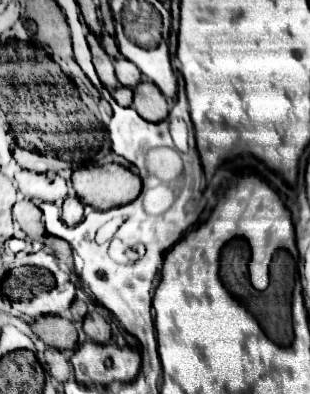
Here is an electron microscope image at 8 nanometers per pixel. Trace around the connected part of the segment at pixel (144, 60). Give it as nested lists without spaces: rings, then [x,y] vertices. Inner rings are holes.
[[[118,28],[116,32],[116,40],[118,40],[118,48],[122,52],[124,58],[128,58],[130,62],[134,62],[138,66],[138,70],[150,80],[154,82],[164,96],[174,98],[176,94],[176,78],[170,66],[170,56],[168,56],[168,44],[166,40],[162,40],[156,48],[140,48],[136,44],[132,44],[124,32]]]

